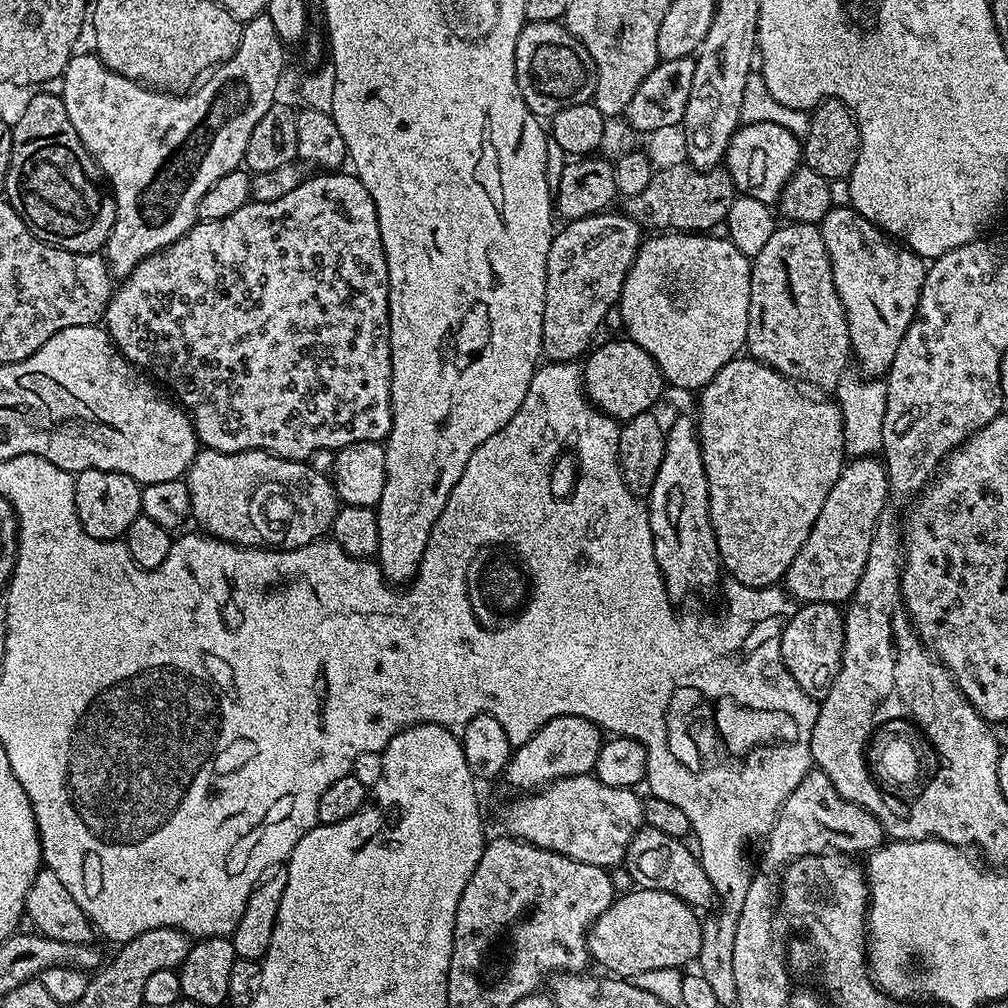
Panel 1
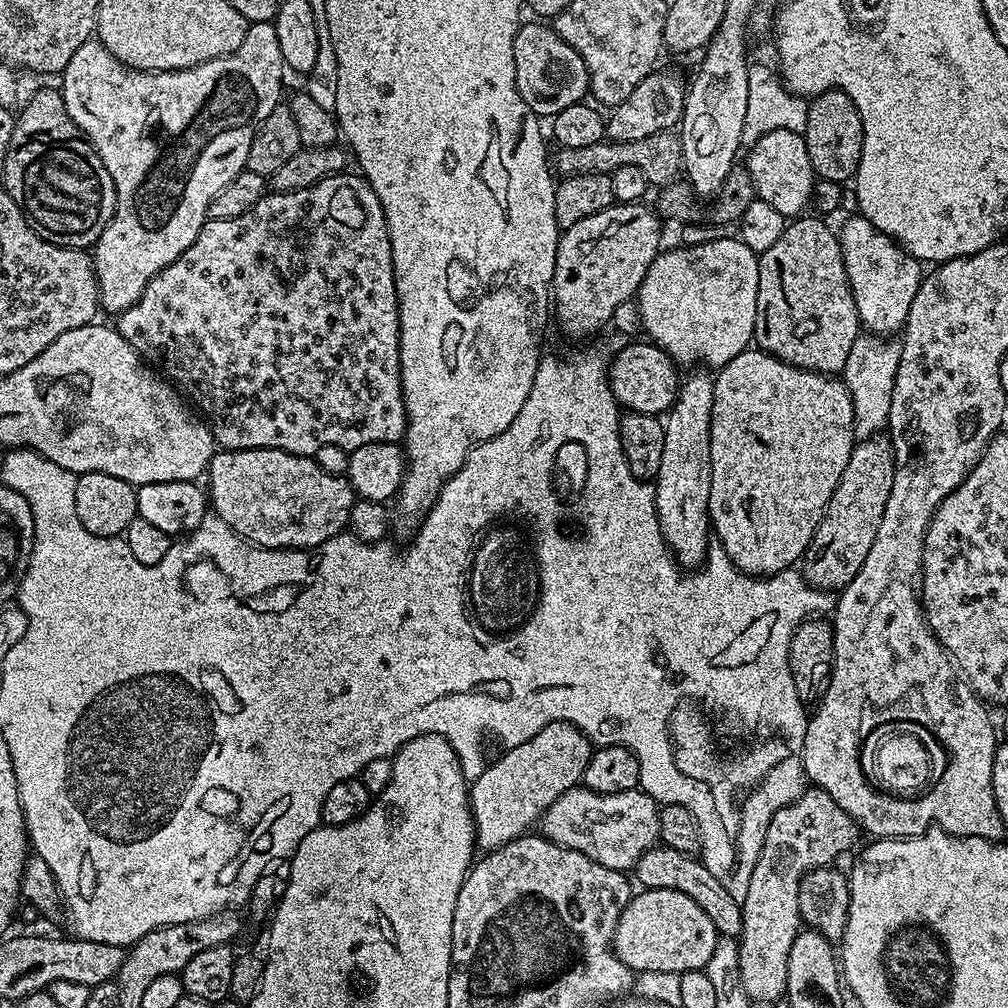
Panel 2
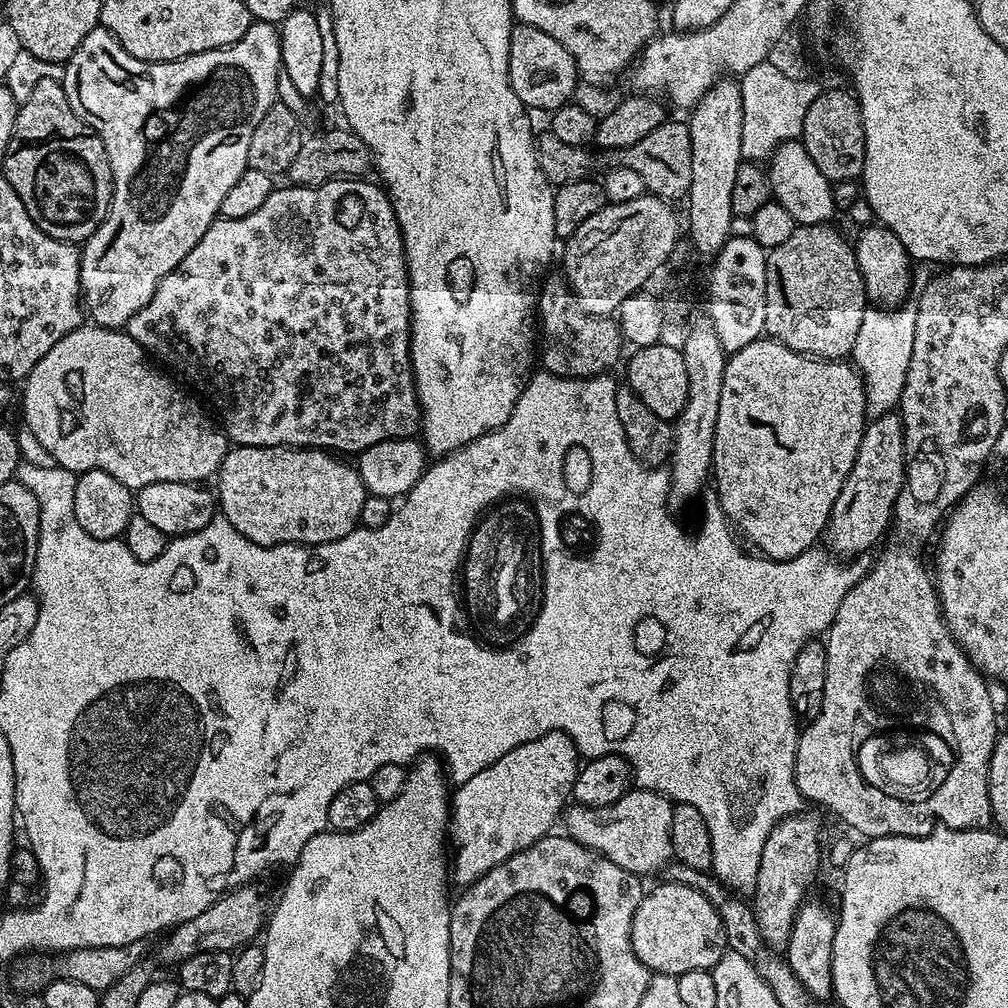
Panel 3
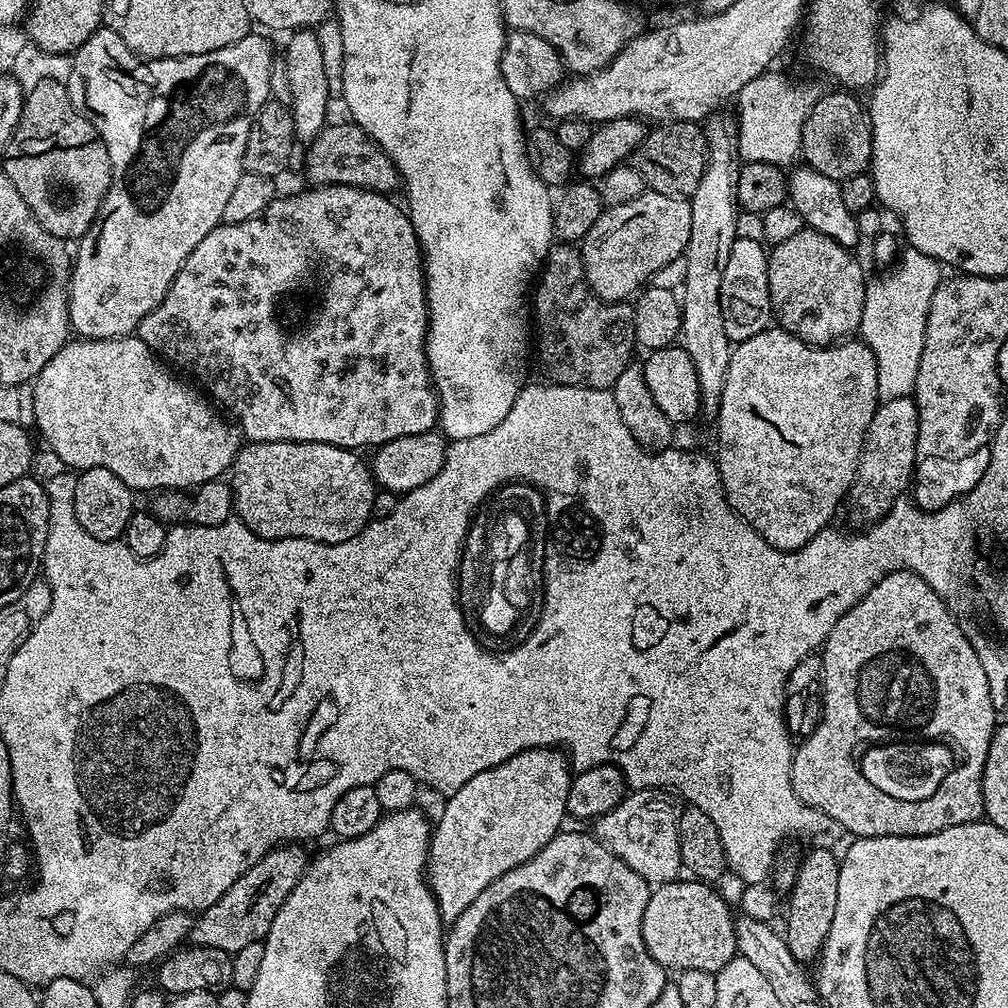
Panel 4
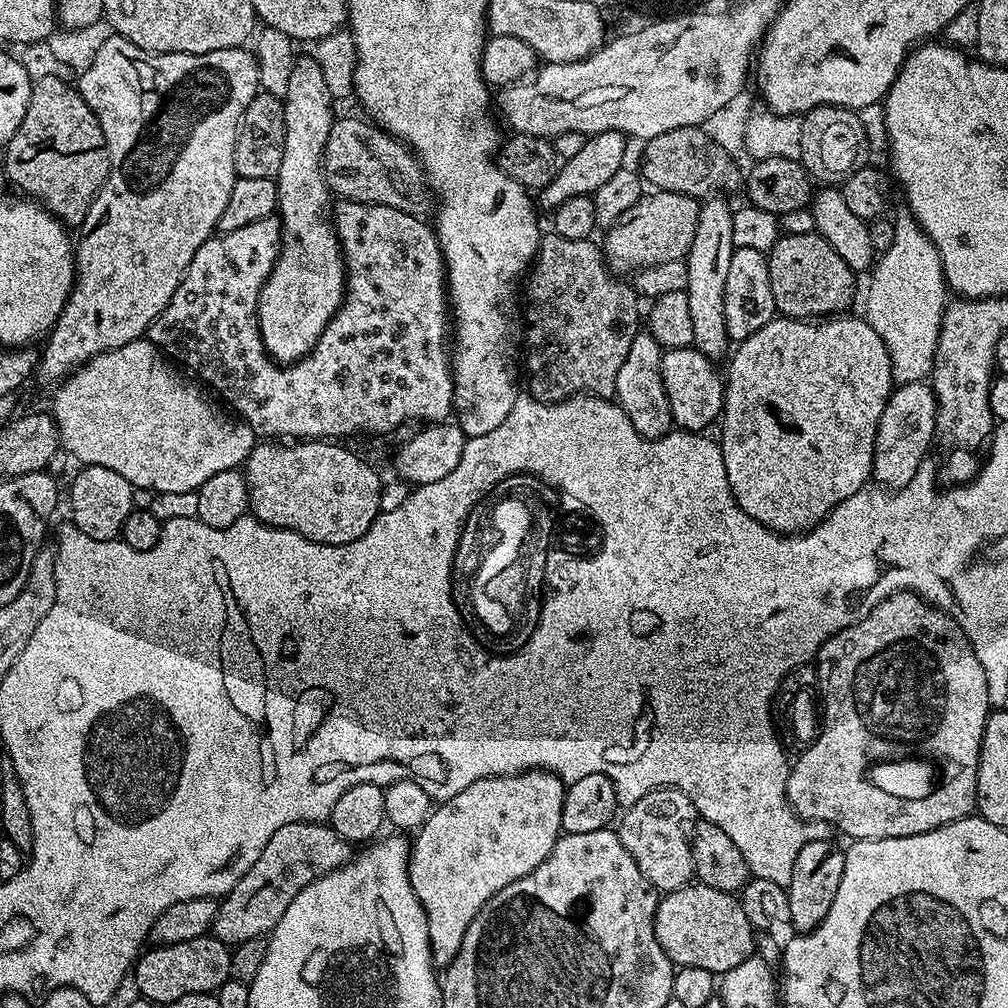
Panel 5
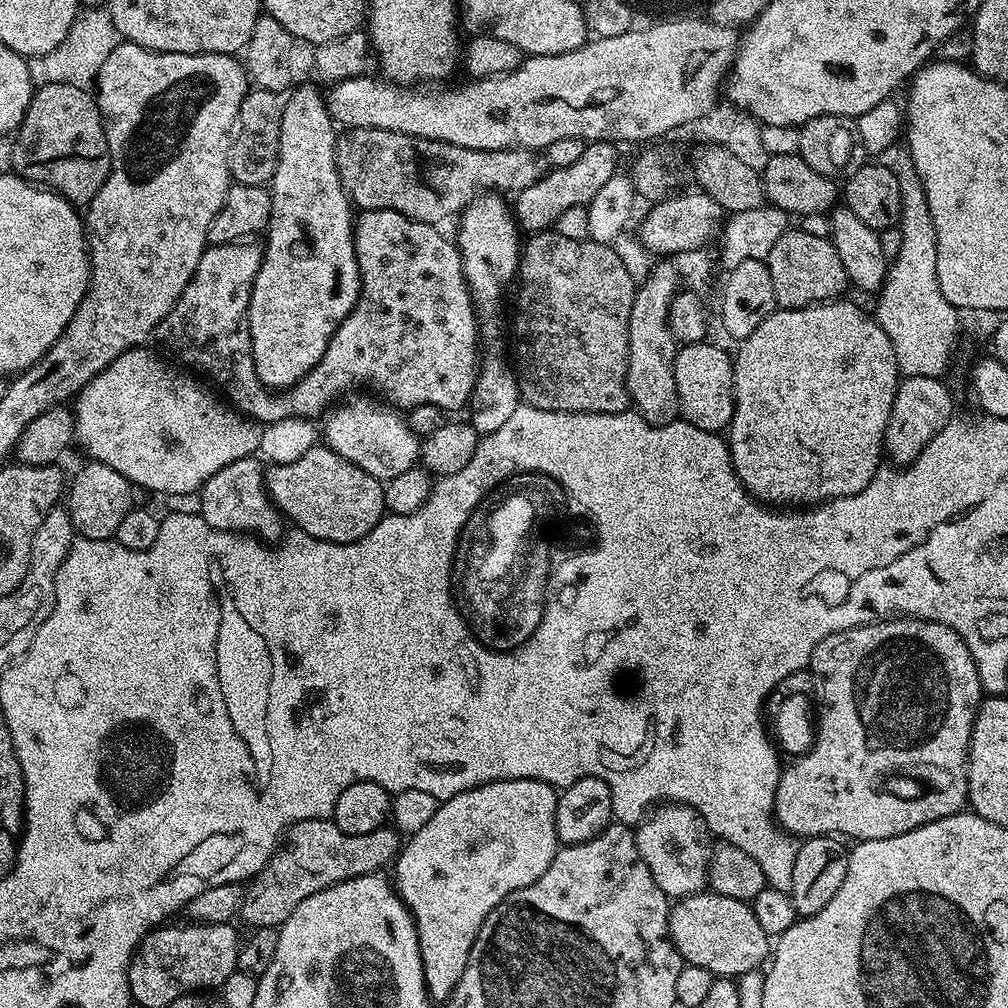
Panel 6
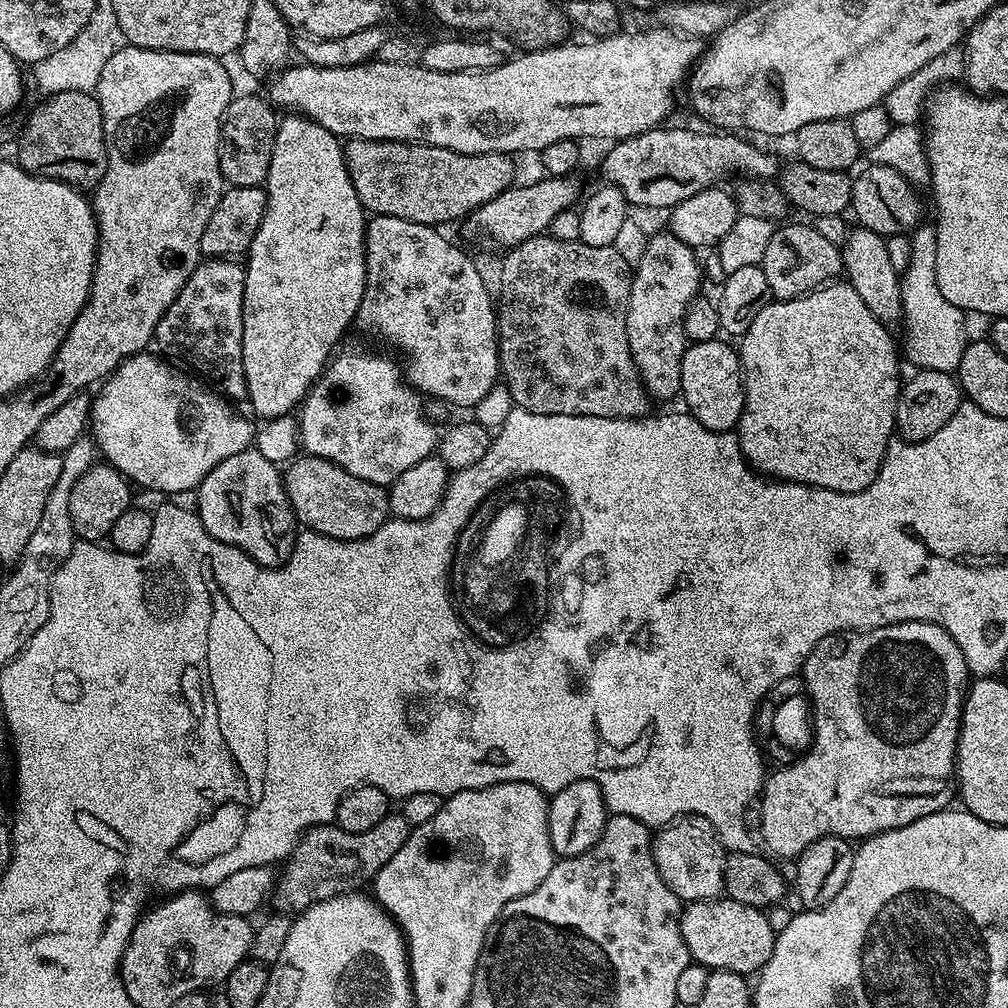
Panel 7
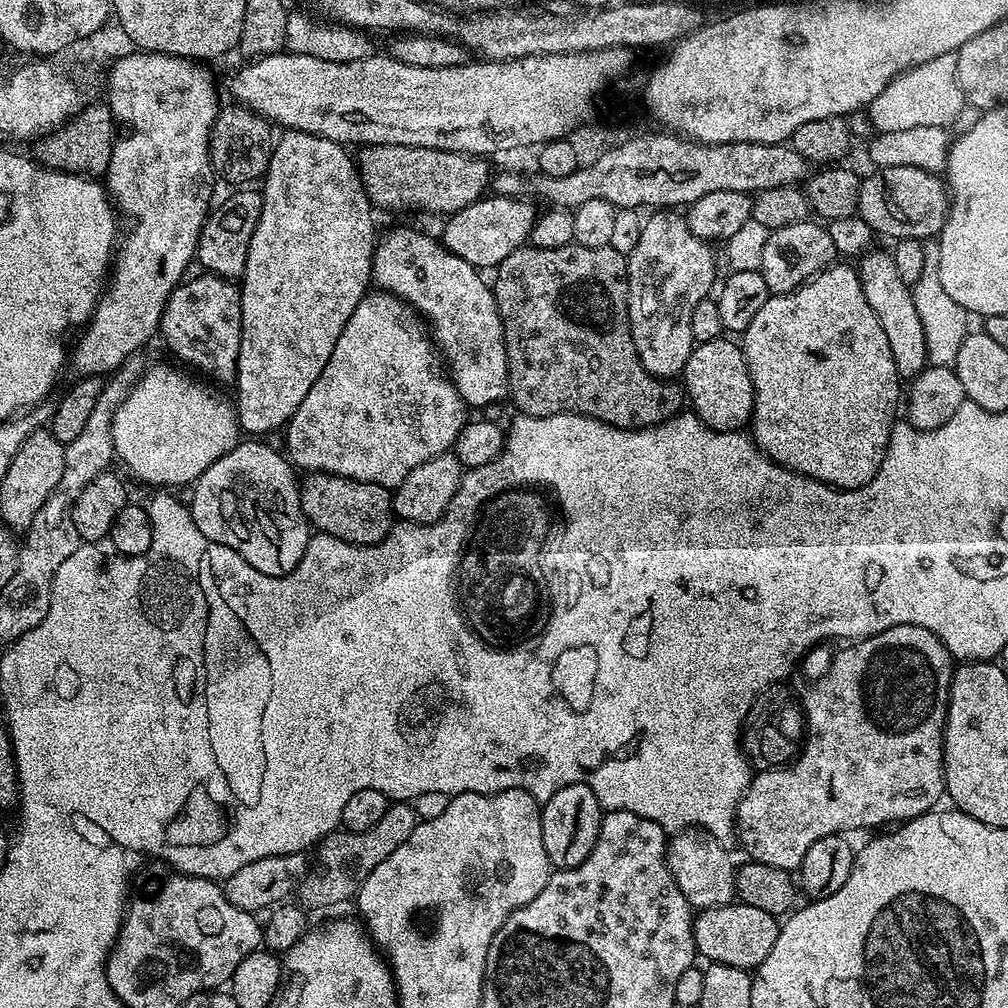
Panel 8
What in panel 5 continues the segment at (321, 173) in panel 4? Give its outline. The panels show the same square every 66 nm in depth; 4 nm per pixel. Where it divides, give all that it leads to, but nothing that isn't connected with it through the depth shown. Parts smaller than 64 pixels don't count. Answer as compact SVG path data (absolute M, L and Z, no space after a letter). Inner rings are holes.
M333 119L330 138L324 147L324 179L341 201L377 204L402 210L411 216L427 217L434 208L428 177L415 152L395 136L367 119Z

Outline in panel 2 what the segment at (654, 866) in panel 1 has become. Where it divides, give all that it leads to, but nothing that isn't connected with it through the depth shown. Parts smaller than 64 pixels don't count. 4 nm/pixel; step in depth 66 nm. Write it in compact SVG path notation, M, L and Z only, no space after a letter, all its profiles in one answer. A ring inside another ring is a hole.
M657 846L644 853L644 857L635 866L634 875L641 880L644 888L678 890L682 894L694 898L694 902L698 902L698 906L702 906L702 910L706 910L706 914L710 914L716 931L721 937L736 938L743 930L741 901L737 897L731 896L726 890L726 886L722 886L722 882L718 878L714 878L714 874L710 874L704 861L695 855Z

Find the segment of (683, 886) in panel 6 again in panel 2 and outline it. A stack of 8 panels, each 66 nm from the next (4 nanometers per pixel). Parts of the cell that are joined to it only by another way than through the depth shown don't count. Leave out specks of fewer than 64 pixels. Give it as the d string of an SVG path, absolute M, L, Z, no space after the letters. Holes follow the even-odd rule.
M577 786L566 790L549 806L538 821L539 835L553 840L556 844L566 846L570 850L578 850L578 854L586 854L586 858L594 858L602 866L610 870L627 873L635 869L636 864L644 857L644 853L657 847L660 840L660 810L653 796L642 790L619 792L618 794L598 794L594 790Z

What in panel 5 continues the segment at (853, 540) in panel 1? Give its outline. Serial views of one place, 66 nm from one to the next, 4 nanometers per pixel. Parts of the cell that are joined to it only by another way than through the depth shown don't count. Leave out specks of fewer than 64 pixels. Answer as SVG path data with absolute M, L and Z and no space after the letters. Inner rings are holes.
M927 383L901 384L886 402L874 438L872 476L877 485L889 490L906 486L925 463L928 443L936 432L936 395Z

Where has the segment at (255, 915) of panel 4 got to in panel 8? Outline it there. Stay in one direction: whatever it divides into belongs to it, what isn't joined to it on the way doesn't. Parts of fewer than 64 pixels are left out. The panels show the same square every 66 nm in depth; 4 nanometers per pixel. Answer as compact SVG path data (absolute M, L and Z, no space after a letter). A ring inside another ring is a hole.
M392 802L389 803L386 814L382 814L382 819L375 826L370 826L370 830L337 830L325 836L315 849L316 860L314 856L308 877L299 886L299 903L308 910L332 908L347 900L349 903L360 891L362 882L366 882L374 866L382 866L382 862L386 862L386 858L390 858L390 854L394 854L394 850L398 850L398 846L402 846L402 842L406 842L410 834L414 834L417 823L418 817L411 803Z

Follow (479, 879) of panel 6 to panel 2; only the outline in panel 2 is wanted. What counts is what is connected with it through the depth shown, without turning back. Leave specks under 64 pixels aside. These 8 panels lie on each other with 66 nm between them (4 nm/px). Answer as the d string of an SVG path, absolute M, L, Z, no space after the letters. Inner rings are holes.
M552 720L550 726L542 726L534 738L526 738L522 746L514 746L501 751L501 756L496 761L485 767L484 773L478 779L471 781L468 793L468 804L472 808L472 821L476 824L476 847L480 850L501 848L517 840L529 831L528 828L537 823L544 811L551 806L556 799L566 790L577 787L584 779L584 771L590 762L594 751L594 745L588 739L588 735L578 726L570 722Z

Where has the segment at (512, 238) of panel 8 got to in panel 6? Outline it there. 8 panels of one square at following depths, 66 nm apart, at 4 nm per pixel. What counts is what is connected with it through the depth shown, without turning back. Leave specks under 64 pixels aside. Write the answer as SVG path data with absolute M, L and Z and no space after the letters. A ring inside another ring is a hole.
M593 140L585 143L582 154L571 164L565 168L552 168L538 182L534 182L534 186L526 186L522 191L515 193L514 196L514 215L516 223L525 233L543 232L551 229L557 222L558 218L565 212L570 210L570 206L586 206L594 198L594 194L598 194L598 190L602 190L610 177L617 175L618 168L616 163L619 162L620 156L616 153L617 145L606 140Z

